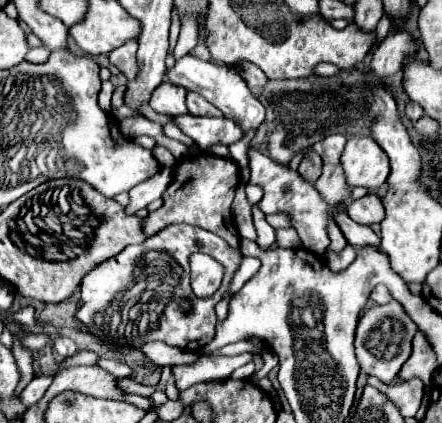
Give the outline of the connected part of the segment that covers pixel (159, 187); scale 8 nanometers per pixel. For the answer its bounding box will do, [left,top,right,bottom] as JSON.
[126,166,174,214]

